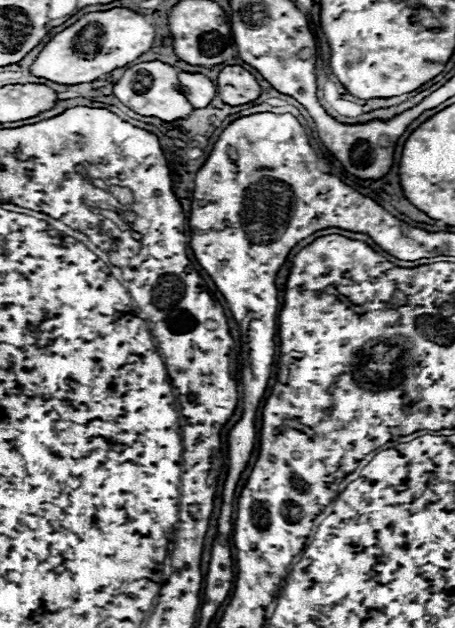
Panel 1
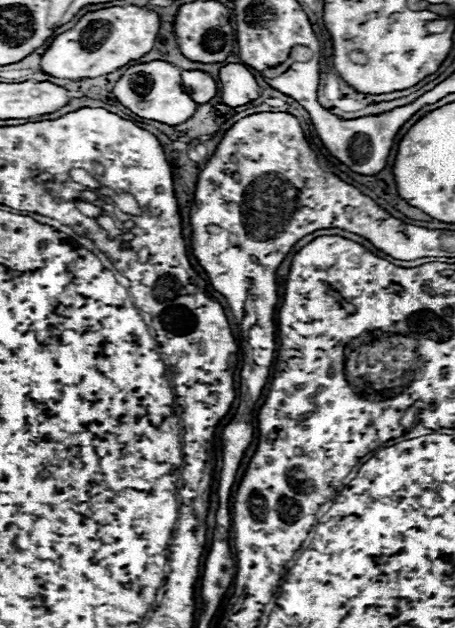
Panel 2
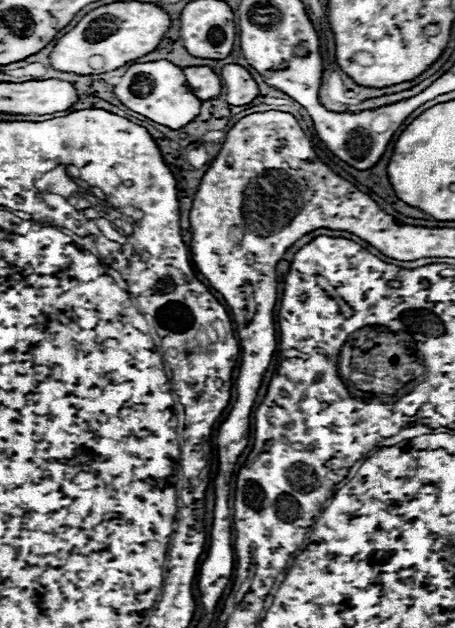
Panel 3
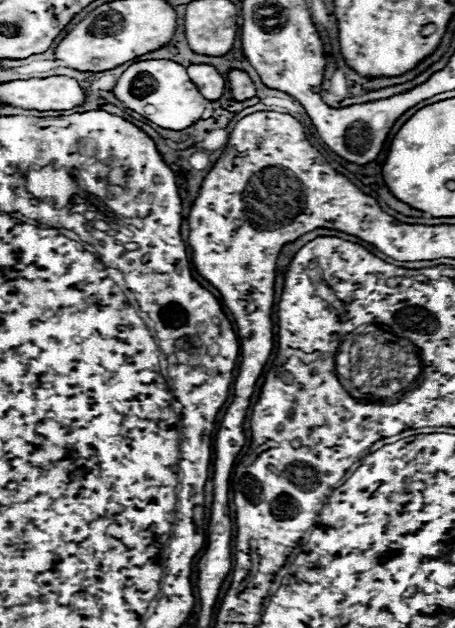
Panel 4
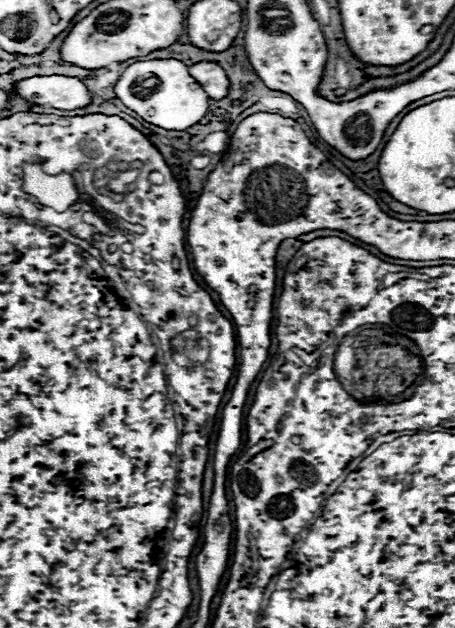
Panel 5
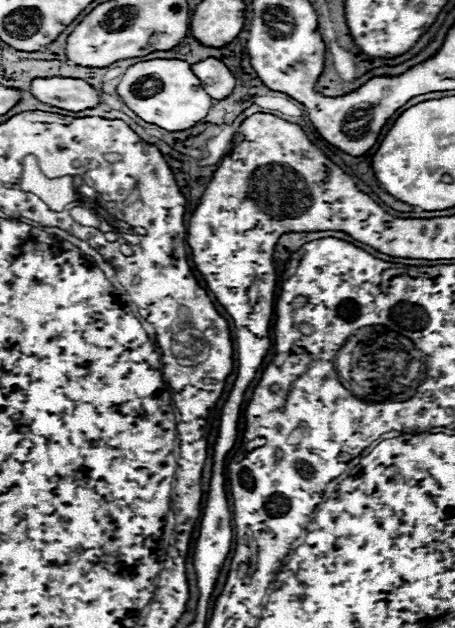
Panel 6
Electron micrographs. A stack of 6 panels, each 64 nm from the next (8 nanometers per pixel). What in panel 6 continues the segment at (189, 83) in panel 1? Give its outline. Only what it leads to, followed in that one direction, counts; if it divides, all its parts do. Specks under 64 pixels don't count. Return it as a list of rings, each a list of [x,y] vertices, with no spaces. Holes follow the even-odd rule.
[[[206,58],[198,64],[192,64],[192,72],[196,74],[196,78],[200,78],[204,90],[214,100],[222,100],[222,98],[230,96],[234,90],[236,80],[234,80],[232,72],[224,66],[224,62],[216,60],[216,58]]]

